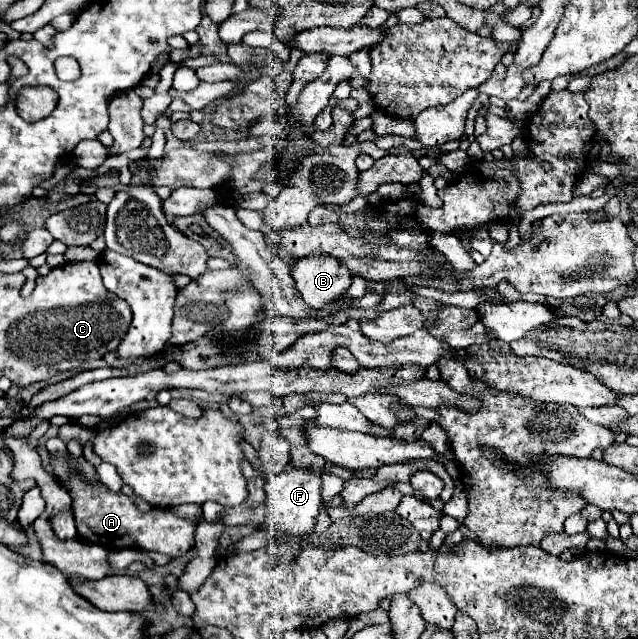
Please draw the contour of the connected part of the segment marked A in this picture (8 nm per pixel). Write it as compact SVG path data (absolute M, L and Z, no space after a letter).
M66 452L66 460L70 464L70 478L60 484L72 496L72 512L82 542L100 542L106 548L111 545L115 550L148 550L144 546L150 546L152 550L148 552L160 552L172 558L178 558L194 548L194 532L198 522L180 518L172 508L150 508L148 512L142 512L132 498L122 492L108 490L108 486L96 478L96 466L92 466L84 456L72 456Z

